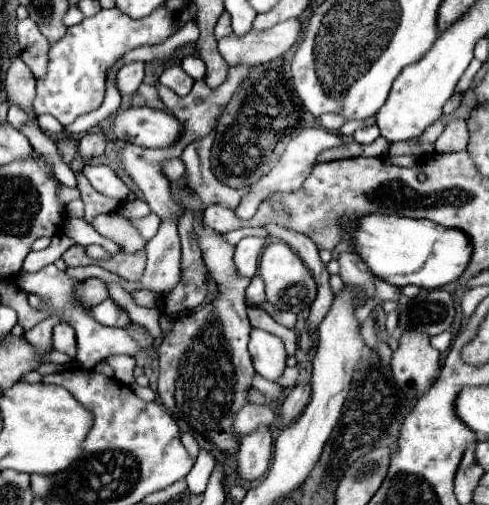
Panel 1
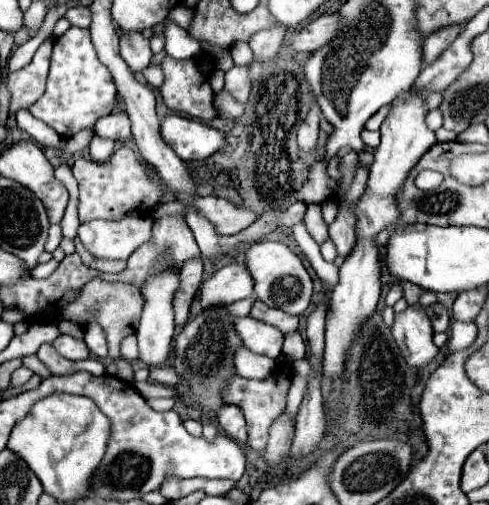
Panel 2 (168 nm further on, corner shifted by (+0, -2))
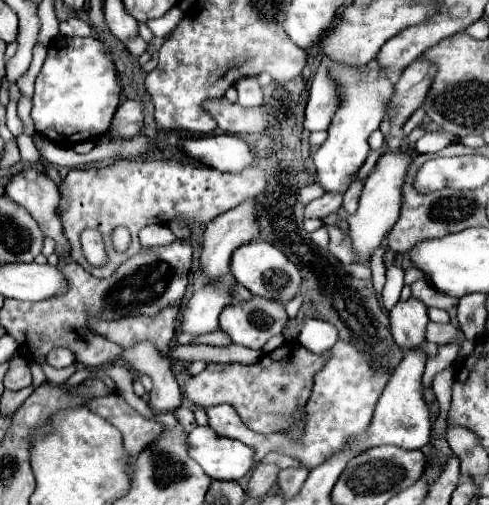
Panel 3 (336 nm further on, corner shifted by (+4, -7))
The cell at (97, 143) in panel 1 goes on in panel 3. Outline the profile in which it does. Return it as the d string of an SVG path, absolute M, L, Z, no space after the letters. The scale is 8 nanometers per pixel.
M127 99L125 103L121 103L113 117L113 131L119 137L129 139L139 133L141 125L143 125L143 103L139 99Z

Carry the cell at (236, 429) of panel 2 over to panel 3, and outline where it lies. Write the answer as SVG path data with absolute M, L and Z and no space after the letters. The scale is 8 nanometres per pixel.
M337 341L331 351L333 351L333 357L325 363L323 371L315 375L315 385L313 385L311 397L307 401L307 407L305 407L307 419L305 419L303 435L299 441L287 437L283 431L273 433L273 435L261 435L261 433L251 431L249 427L245 427L245 423L241 423L241 417L237 415L237 411L231 405L209 407L207 409L209 427L221 437L239 439L239 441L247 443L249 447L255 447L257 463L263 459L265 453L279 451L283 455L297 459L309 471L313 467L319 467L321 463L325 463L325 459L331 459L333 455L343 451L343 447L345 447L345 443L349 443L349 439L355 439L357 435L365 433L365 427L369 427L369 423L373 419L375 403L381 397L381 391L385 389L385 385L389 381L389 373L383 367L375 369L373 357L359 351L351 343Z

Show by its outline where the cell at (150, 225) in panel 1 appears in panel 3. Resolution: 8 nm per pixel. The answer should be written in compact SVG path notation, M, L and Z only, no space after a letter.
M93 229L83 231L81 233L81 245L83 245L83 253L91 265L103 265L105 263L107 253L105 253L103 239L101 239L99 231L93 231Z

